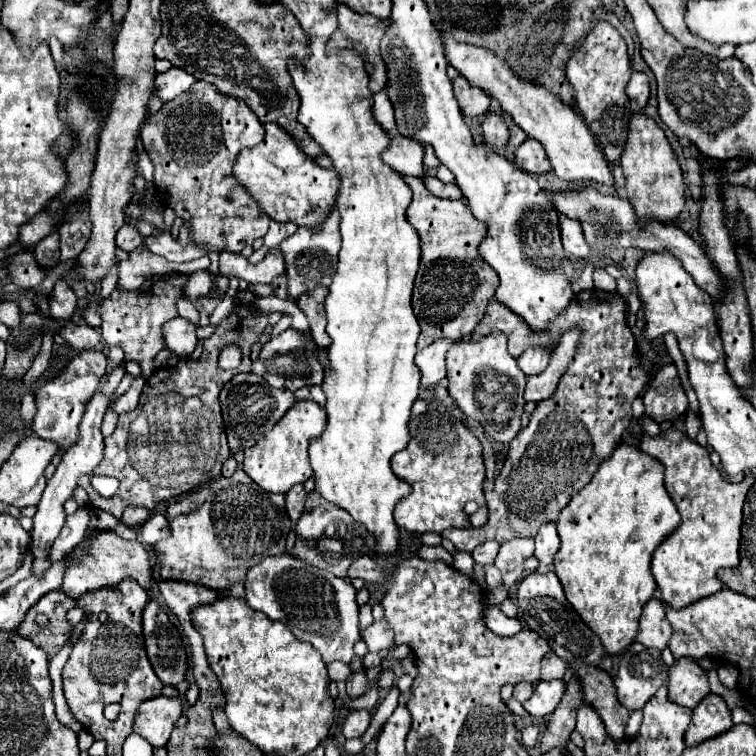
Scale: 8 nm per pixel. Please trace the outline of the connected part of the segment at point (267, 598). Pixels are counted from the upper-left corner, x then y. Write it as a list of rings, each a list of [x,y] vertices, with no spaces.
[[[281,554],[281,556],[269,556],[263,562],[259,562],[257,566],[253,566],[247,572],[245,590],[247,590],[245,600],[253,610],[267,614],[271,620],[283,622],[299,640],[303,640],[303,642],[309,640],[313,644],[313,648],[323,656],[325,664],[331,664],[335,660],[349,664],[353,660],[353,656],[355,656],[353,644],[361,638],[359,636],[359,606],[355,602],[357,590],[351,584],[347,584],[343,578],[337,578],[335,574],[329,574],[325,570],[311,568],[309,564],[301,562],[299,558],[295,558],[291,554]]]

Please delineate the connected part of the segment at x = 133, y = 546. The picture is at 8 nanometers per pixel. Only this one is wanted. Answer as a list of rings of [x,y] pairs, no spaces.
[[[101,532],[93,536],[93,542],[85,554],[79,556],[79,566],[69,566],[63,578],[61,590],[69,598],[81,598],[81,594],[117,586],[123,578],[137,580],[147,592],[151,592],[151,552],[141,542],[127,542],[115,532]]]

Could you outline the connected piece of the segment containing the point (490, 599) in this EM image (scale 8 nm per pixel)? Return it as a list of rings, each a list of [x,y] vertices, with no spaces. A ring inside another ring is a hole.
[[[515,538],[513,542],[505,542],[495,558],[495,566],[501,570],[503,584],[501,590],[489,590],[485,604],[501,604],[503,598],[511,592],[515,584],[523,580],[523,560],[533,556],[535,542],[529,538]]]

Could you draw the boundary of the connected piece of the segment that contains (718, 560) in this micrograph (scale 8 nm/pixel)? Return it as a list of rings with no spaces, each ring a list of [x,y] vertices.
[[[665,430],[659,436],[643,434],[639,450],[657,458],[665,466],[665,488],[681,514],[681,524],[653,552],[651,570],[661,590],[661,596],[673,608],[689,606],[723,588],[717,580],[719,568],[734,568],[739,564],[739,540],[745,494],[755,482],[747,476],[739,484],[729,484],[711,464],[709,452],[691,442],[681,430]]]

